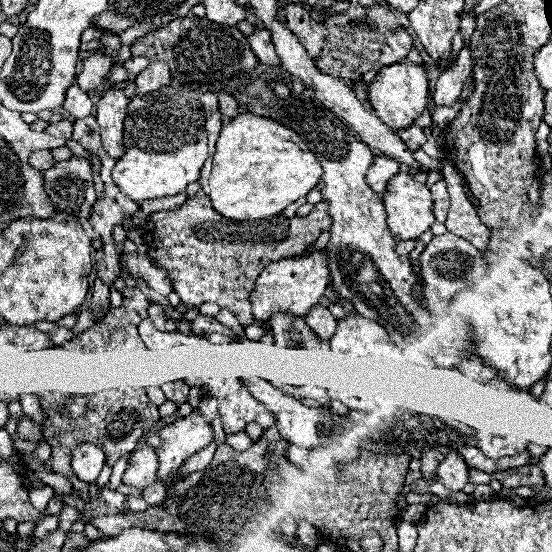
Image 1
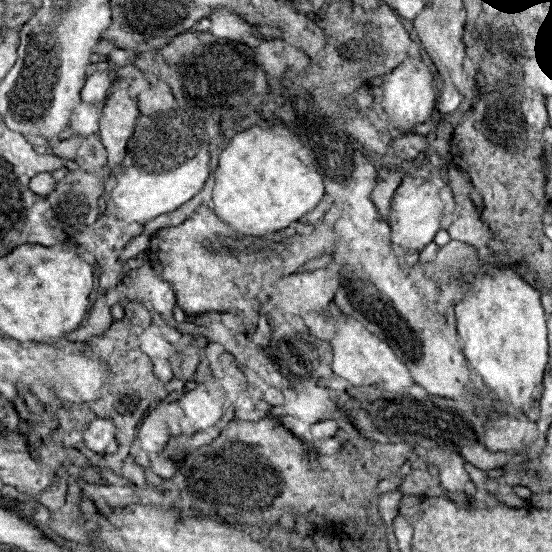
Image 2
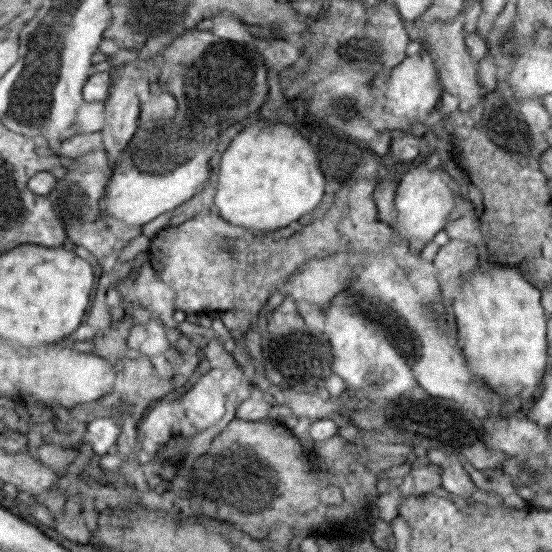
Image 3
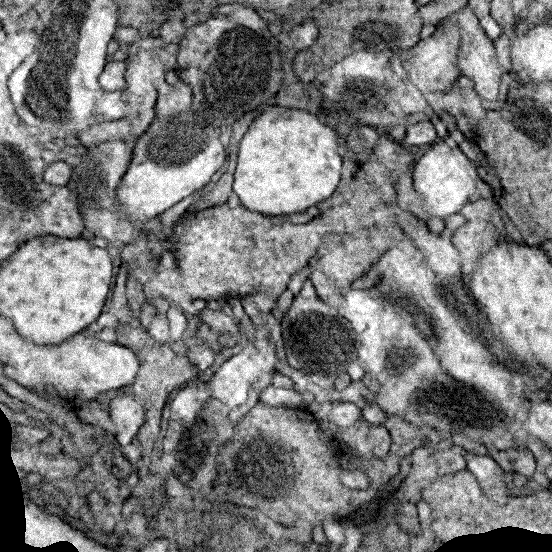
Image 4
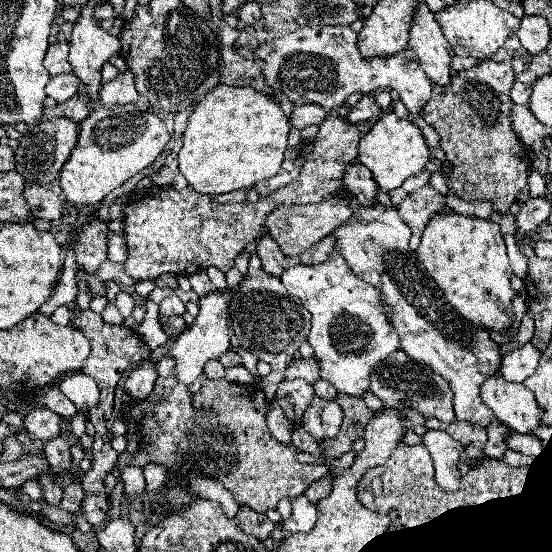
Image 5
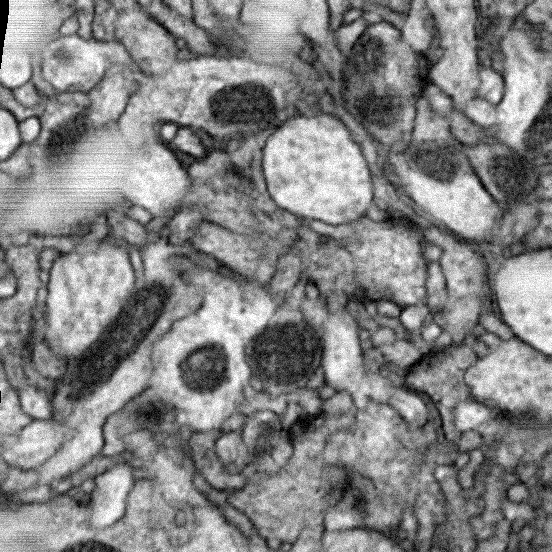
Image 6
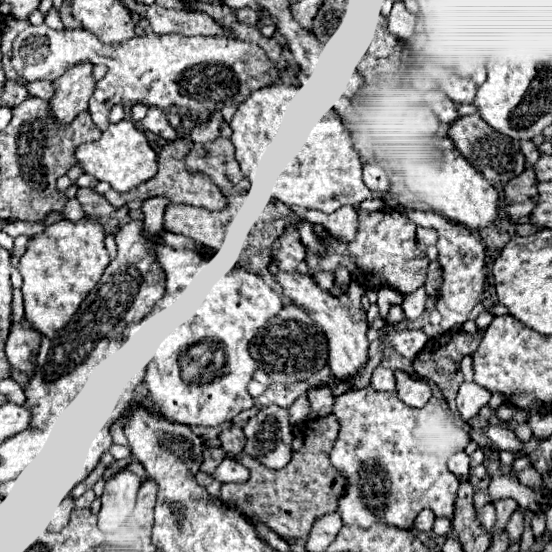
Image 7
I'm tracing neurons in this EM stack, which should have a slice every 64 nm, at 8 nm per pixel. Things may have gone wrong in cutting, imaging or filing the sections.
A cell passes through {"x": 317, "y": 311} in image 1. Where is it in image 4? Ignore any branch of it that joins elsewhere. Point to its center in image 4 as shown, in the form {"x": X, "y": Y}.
{"x": 328, "y": 291}

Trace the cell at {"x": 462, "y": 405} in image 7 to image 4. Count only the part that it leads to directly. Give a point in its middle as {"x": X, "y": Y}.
{"x": 127, "y": 413}

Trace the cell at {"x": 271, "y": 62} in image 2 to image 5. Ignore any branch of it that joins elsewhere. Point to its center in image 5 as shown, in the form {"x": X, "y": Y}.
{"x": 250, "y": 13}

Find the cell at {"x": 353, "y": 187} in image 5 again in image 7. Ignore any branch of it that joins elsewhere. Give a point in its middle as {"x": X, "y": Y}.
{"x": 153, "y": 209}

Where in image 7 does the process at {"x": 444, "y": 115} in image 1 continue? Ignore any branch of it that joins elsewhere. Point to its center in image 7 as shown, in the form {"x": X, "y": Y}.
{"x": 71, "y": 90}

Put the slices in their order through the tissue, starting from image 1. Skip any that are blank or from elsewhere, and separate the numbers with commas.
1, 2, 3, 4, 5, 6, 7

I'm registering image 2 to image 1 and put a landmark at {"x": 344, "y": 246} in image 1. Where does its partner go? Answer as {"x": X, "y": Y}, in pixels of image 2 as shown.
{"x": 346, "y": 266}

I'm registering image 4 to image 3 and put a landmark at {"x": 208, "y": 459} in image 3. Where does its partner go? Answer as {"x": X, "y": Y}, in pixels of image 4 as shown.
{"x": 231, "y": 446}

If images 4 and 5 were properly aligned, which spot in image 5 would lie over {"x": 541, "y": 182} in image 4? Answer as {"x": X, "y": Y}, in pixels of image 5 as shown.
{"x": 486, "y": 154}

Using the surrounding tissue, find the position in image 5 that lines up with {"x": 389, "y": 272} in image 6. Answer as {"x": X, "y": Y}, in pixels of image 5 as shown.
{"x": 164, "y": 242}

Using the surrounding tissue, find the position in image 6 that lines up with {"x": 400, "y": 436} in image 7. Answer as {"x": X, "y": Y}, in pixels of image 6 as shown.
{"x": 387, "y": 444}

